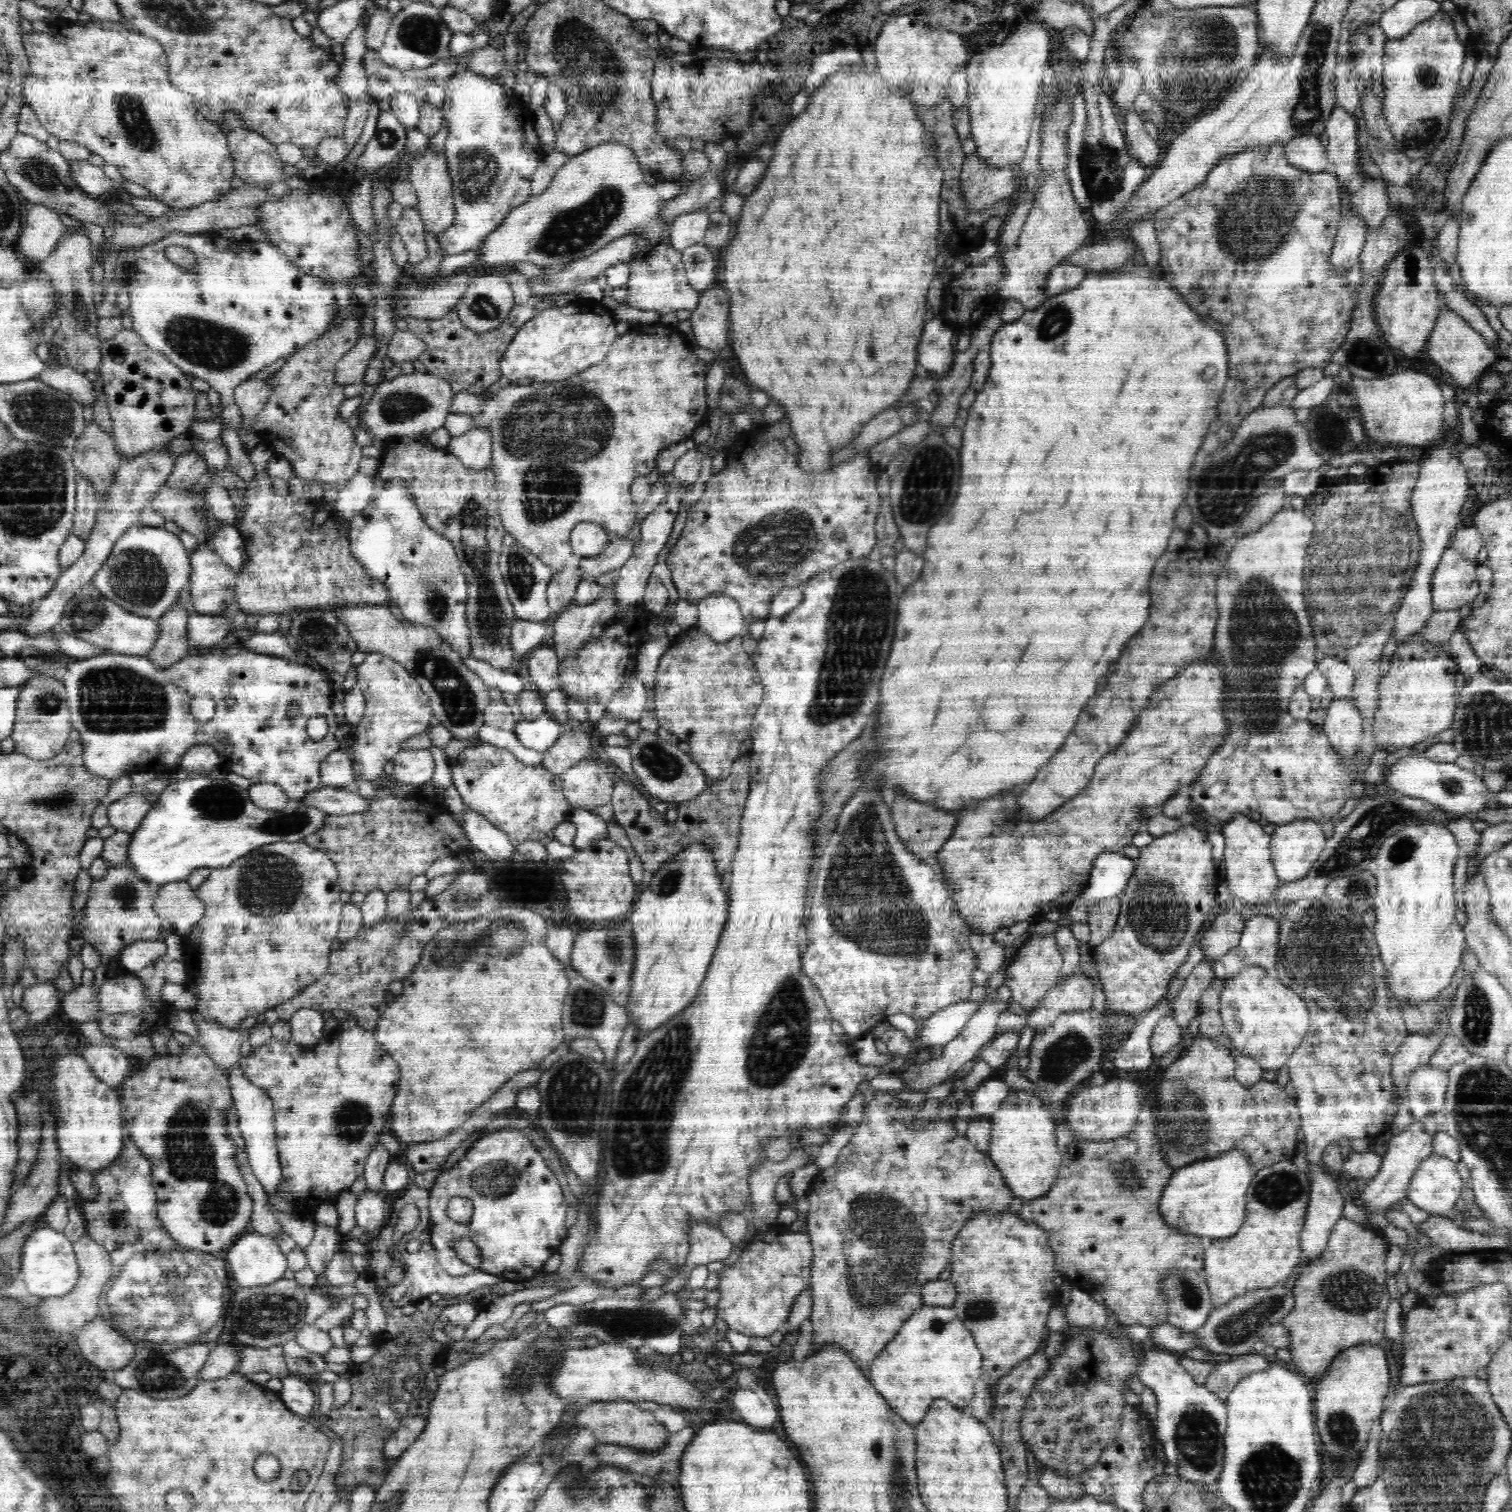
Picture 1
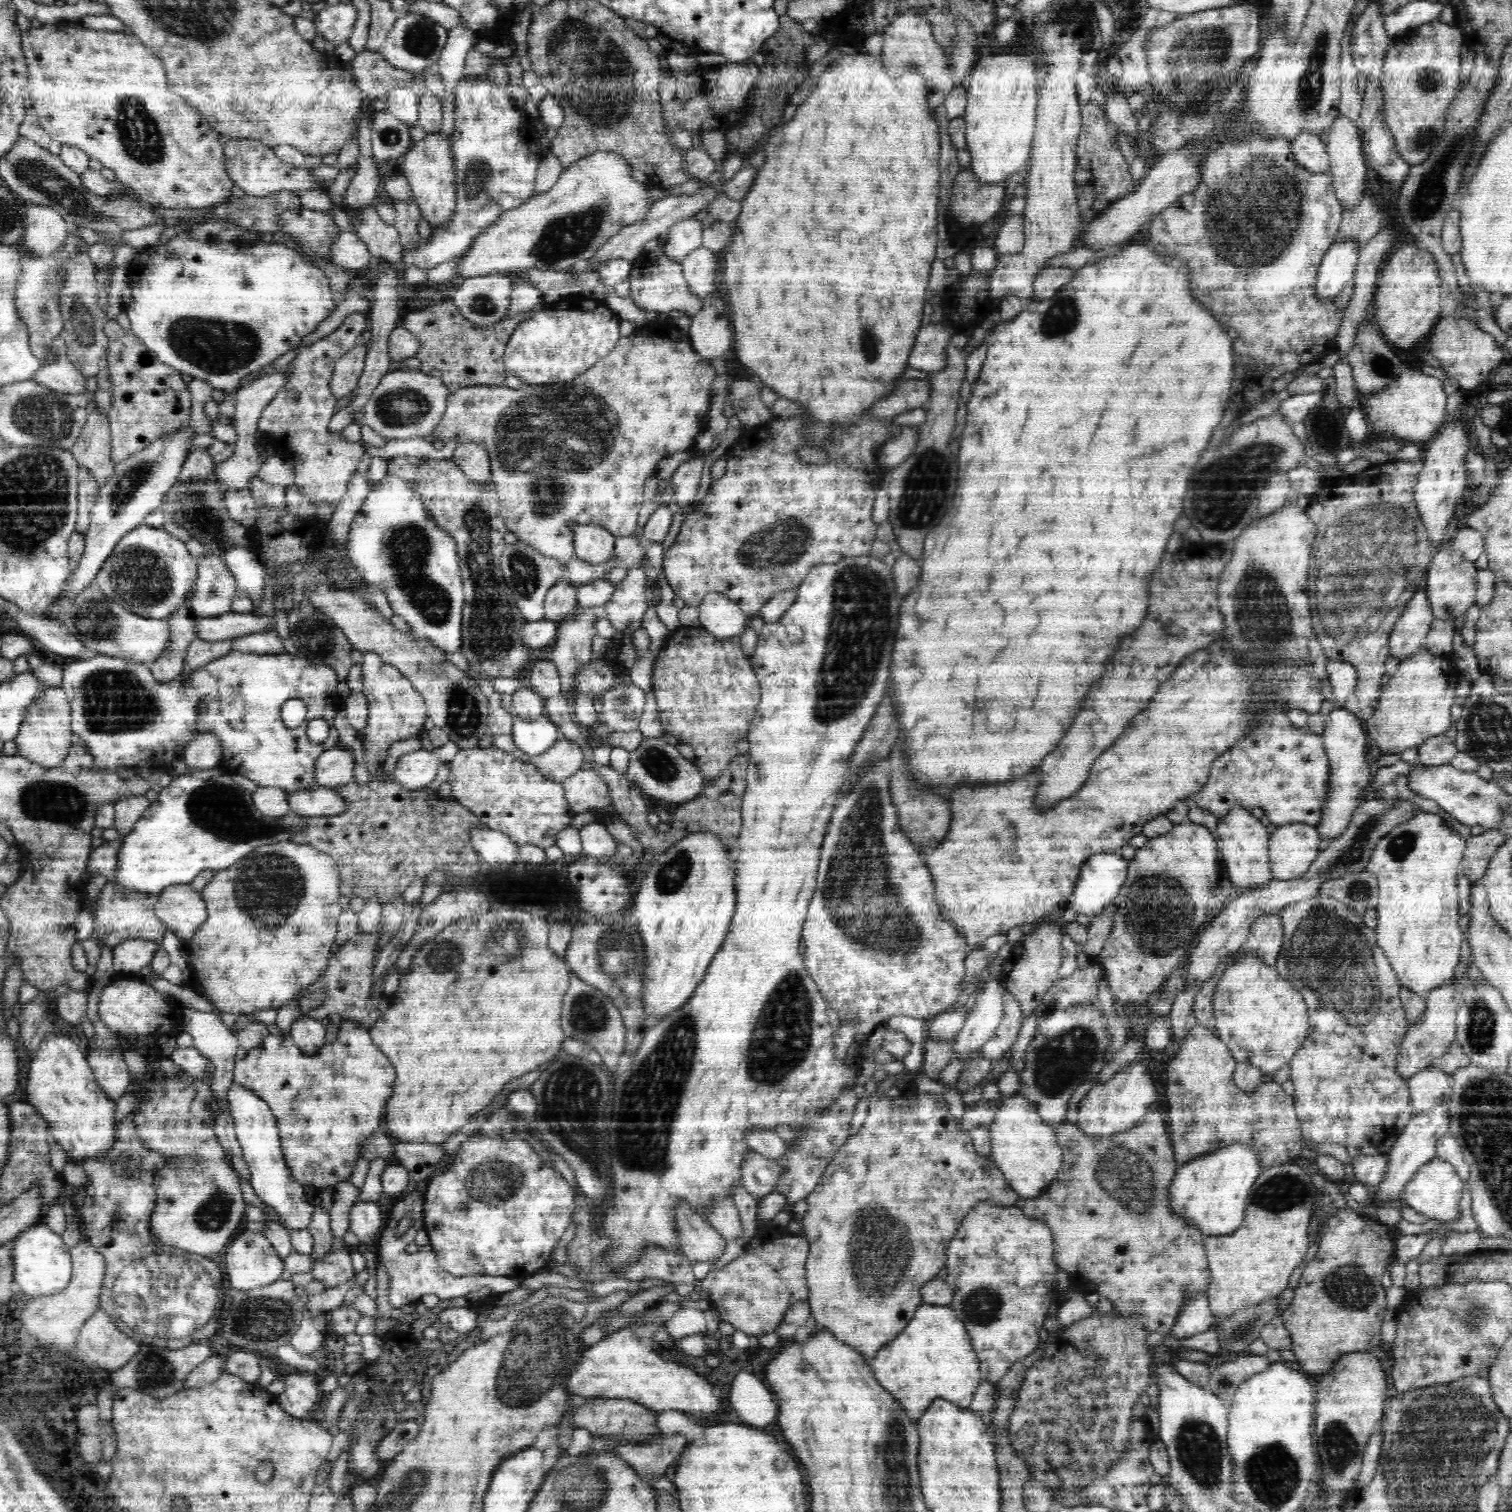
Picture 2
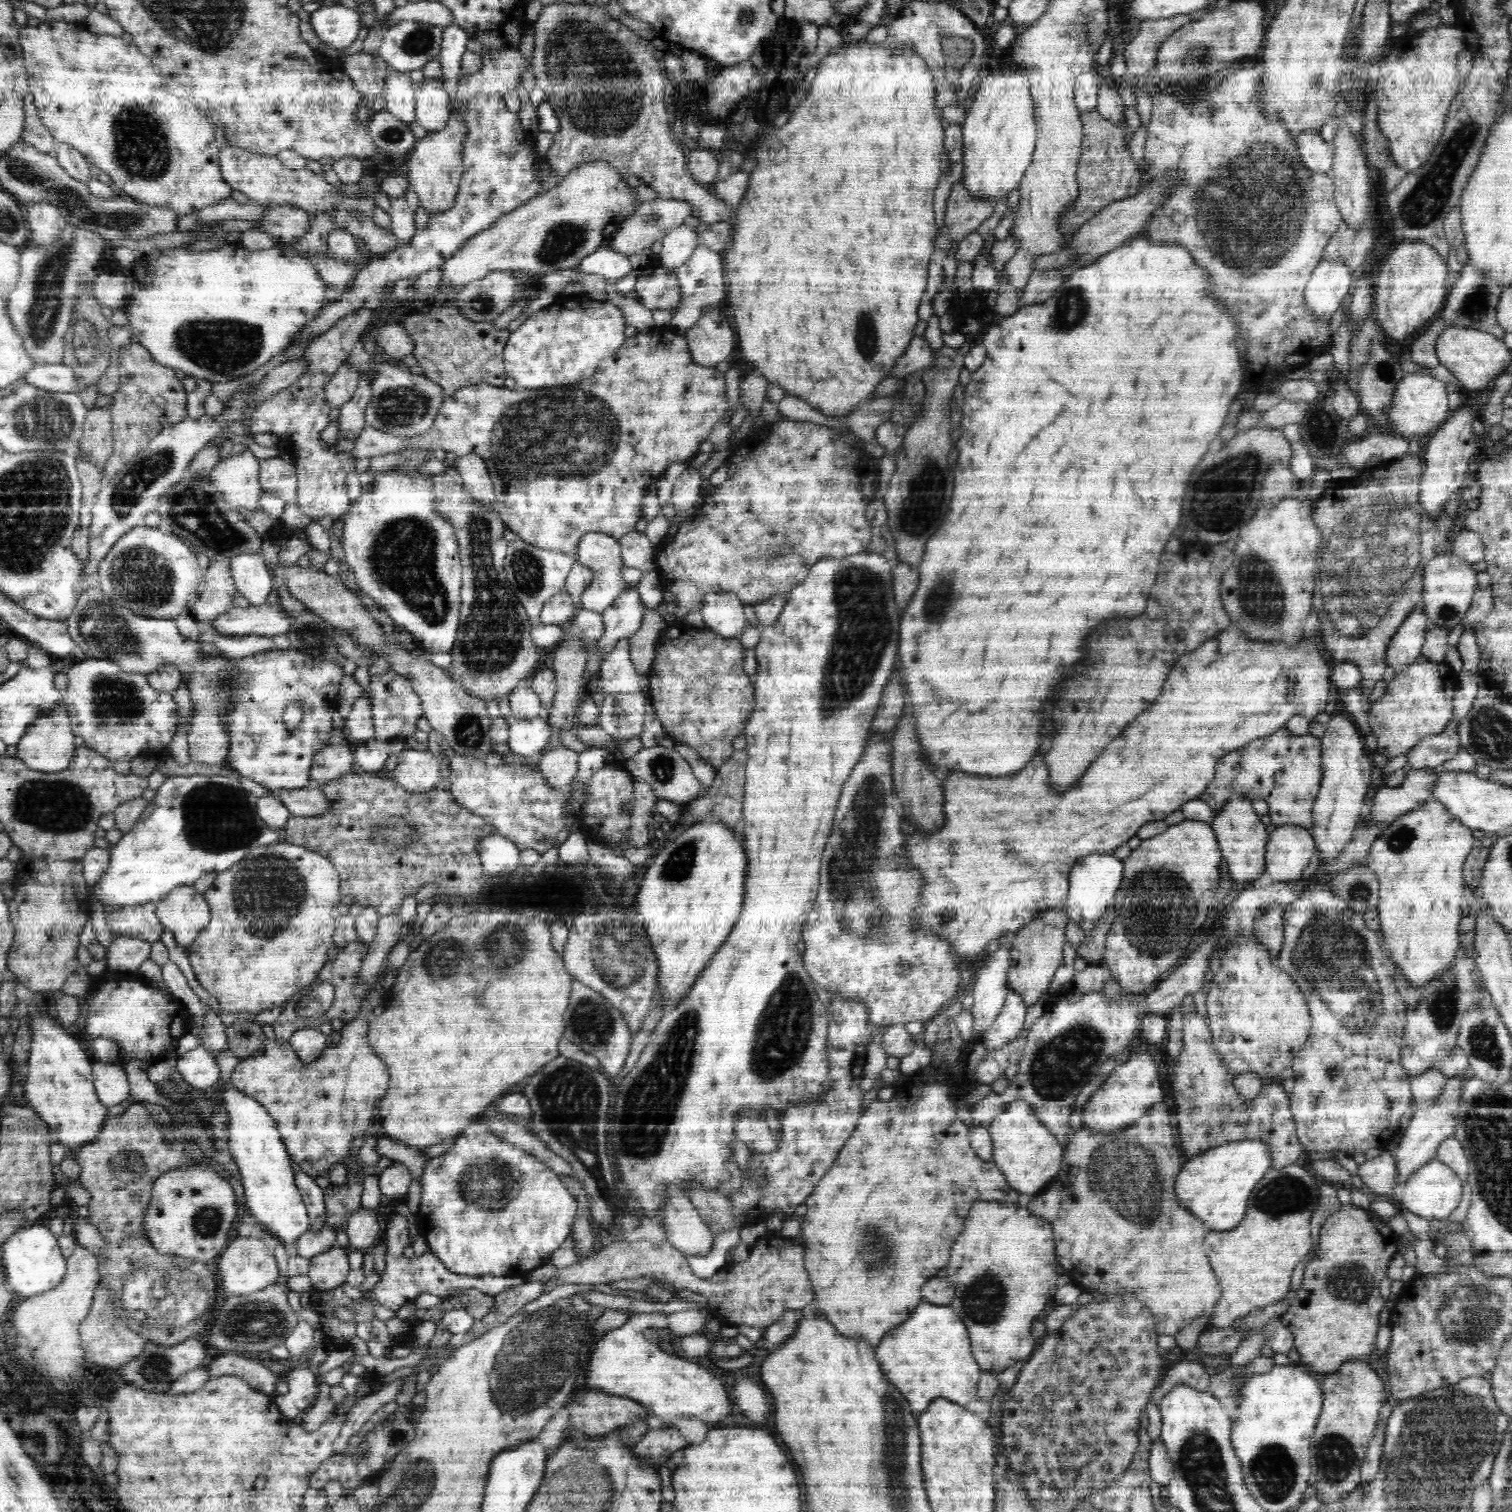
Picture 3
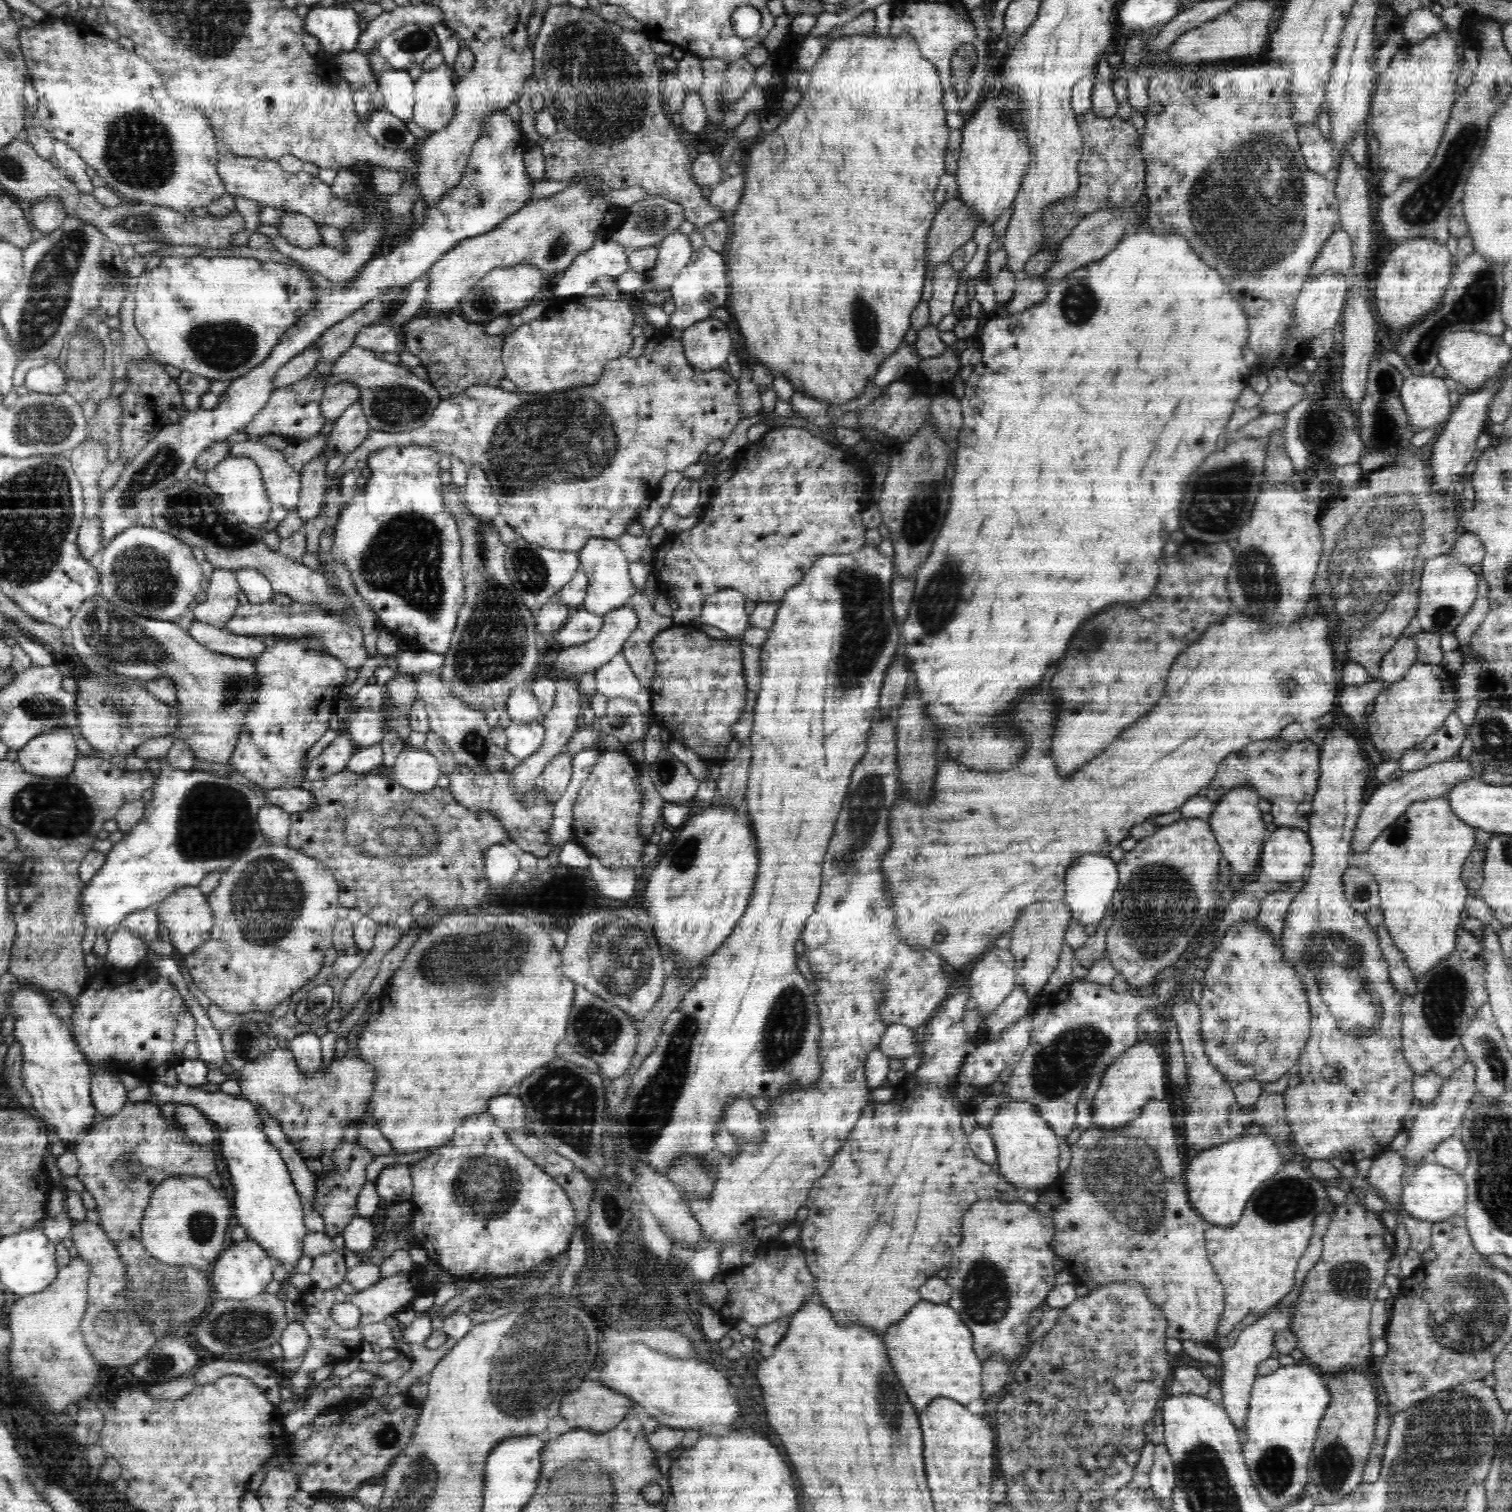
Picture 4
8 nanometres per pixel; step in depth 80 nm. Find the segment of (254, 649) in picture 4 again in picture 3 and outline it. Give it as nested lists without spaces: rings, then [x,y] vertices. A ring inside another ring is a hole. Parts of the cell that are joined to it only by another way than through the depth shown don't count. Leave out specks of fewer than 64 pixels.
[[[209,626],[204,627],[197,640],[213,644],[220,653],[224,653],[224,657],[227,659],[242,659],[277,649],[270,637],[257,635],[223,636]]]

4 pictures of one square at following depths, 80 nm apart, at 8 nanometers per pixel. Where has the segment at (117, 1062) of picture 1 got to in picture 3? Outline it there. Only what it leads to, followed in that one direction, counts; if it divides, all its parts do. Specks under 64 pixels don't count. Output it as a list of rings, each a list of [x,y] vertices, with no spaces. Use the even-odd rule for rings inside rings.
[[[92,1059],[92,1073],[96,1095],[104,1107],[114,1107],[130,1095],[130,1084],[124,1068],[111,1062]]]

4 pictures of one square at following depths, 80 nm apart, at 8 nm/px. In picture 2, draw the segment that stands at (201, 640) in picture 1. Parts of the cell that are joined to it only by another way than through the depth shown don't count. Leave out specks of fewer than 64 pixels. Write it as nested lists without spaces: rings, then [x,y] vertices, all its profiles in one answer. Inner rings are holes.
[[[228,612],[224,615],[207,618],[197,618],[195,626],[198,639],[208,642],[236,639],[255,633],[268,633],[275,630],[273,613]]]

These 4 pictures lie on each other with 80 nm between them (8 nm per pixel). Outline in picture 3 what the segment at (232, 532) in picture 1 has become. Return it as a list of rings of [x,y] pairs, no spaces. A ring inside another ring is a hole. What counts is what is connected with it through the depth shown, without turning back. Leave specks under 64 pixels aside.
[[[262,554],[232,556],[229,567],[238,595],[247,599],[250,605],[261,606],[273,600],[275,591]]]

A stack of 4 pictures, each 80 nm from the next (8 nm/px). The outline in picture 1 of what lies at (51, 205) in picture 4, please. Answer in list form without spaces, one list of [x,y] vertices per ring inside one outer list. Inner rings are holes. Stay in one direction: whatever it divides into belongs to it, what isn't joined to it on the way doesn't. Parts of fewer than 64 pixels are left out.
[[[42,204],[33,205],[27,213],[26,226],[13,247],[24,261],[42,262],[57,250],[64,228],[57,211]]]

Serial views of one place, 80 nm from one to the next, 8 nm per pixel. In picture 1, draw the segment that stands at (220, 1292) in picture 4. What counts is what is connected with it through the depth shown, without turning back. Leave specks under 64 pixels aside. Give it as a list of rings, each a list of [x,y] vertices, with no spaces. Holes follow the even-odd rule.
[[[250,1230],[237,1238],[223,1253],[234,1278],[232,1282],[236,1282],[240,1288],[258,1287],[280,1280],[288,1268],[287,1256],[280,1251],[274,1238]]]

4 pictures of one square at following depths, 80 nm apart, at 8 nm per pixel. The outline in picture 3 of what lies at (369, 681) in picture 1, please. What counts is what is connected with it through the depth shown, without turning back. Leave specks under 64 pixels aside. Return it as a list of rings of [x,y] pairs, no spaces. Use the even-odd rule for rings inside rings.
[[[394,670],[383,675],[372,675],[367,687],[372,701],[372,717],[375,727],[374,740],[397,740],[413,737],[418,731],[417,721],[424,715],[421,698],[415,693],[412,682],[405,676],[400,676]]]

